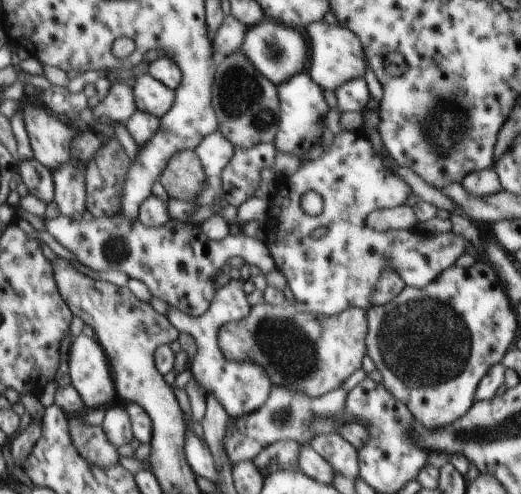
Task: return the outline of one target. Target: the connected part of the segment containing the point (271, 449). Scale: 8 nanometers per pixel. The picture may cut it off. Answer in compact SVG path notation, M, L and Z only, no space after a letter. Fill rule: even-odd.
M279 440L269 444L253 458L255 467L264 477L277 470L293 469L301 472L298 454L302 445L295 440Z

